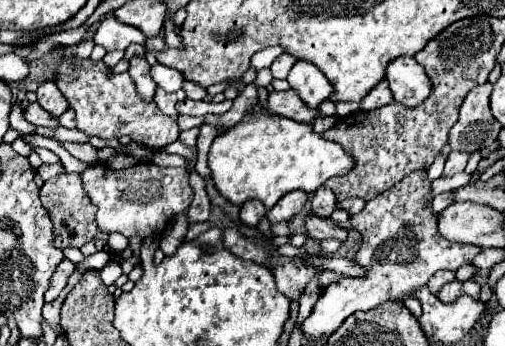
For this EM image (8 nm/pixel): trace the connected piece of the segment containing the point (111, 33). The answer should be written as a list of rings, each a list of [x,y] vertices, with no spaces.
[[[107,16],[95,36],[93,36],[93,42],[103,46],[107,52],[109,50],[125,50],[131,42],[137,42],[137,44],[145,44],[147,38],[143,36],[143,32],[139,32],[137,28],[129,26],[129,24],[123,24],[119,22],[115,16]]]

